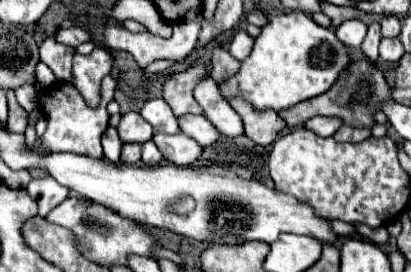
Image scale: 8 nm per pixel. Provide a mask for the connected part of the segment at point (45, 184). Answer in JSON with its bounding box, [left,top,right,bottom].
[27,177,69,219]

